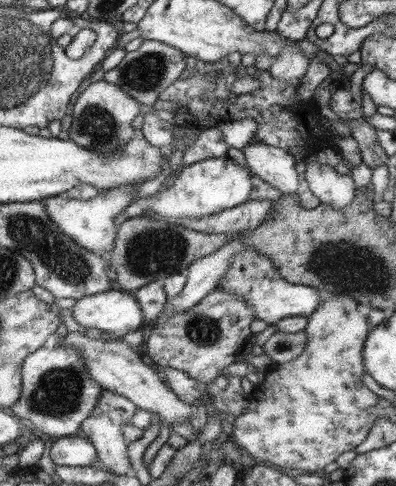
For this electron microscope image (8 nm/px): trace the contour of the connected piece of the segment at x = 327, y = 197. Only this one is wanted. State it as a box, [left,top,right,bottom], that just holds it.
[305,159,356,209]

